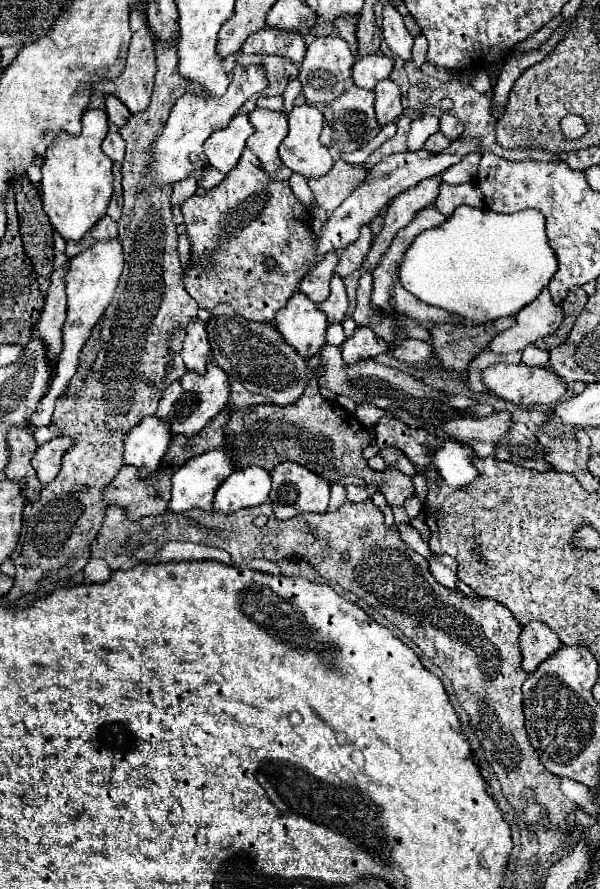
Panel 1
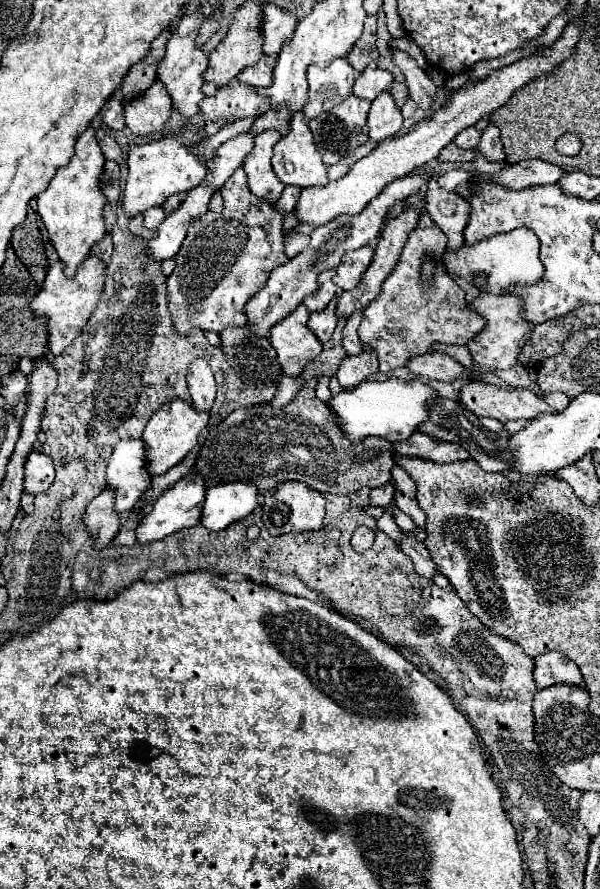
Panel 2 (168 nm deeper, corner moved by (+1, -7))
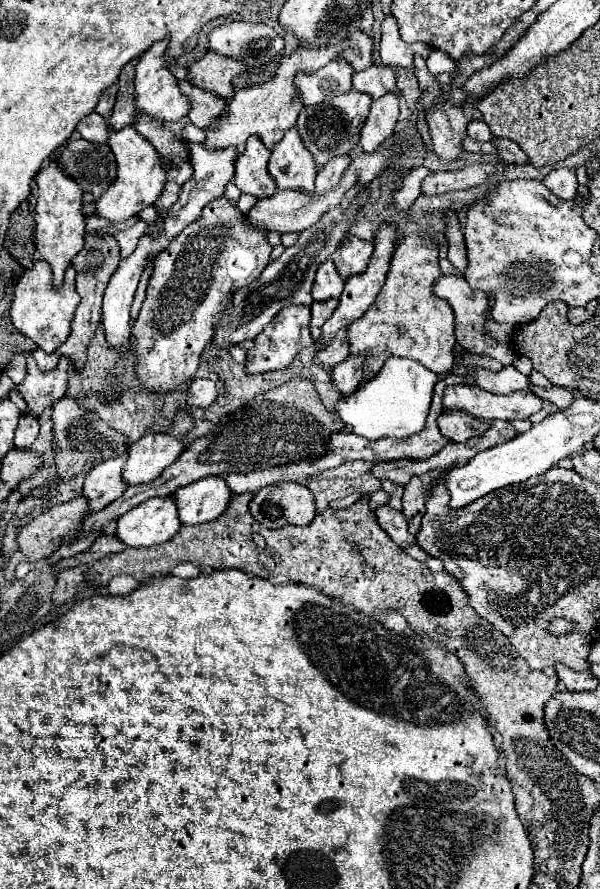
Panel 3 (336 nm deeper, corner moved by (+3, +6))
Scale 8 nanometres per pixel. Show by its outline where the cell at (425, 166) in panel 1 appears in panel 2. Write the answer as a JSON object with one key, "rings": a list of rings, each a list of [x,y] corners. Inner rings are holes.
{"rings":[[[422,171],[412,173],[412,177],[400,177],[398,181],[392,181],[390,185],[386,185],[386,189],[378,197],[374,197],[364,207],[362,213],[358,213],[354,217],[336,217],[334,221],[330,221],[330,225],[316,227],[310,235],[308,247],[302,253],[298,253],[294,259],[290,259],[288,263],[276,267],[270,273],[266,285],[244,305],[244,313],[248,317],[246,333],[254,335],[254,337],[268,337],[270,329],[276,323],[280,323],[284,317],[288,317],[304,301],[304,297],[308,297],[316,291],[316,279],[322,271],[336,269],[336,265],[340,263],[340,259],[346,251],[360,249],[362,245],[376,239],[386,221],[388,209],[394,203],[404,201],[410,193],[418,191],[422,185],[426,185],[426,181],[428,181],[428,175],[422,175]]]}

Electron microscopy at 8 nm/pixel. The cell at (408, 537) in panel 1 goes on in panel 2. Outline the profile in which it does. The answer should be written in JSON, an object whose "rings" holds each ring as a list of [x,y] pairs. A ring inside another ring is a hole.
{"rings":[[[384,513],[384,515],[378,519],[378,529],[380,529],[382,533],[386,533],[388,537],[392,537],[394,541],[400,541],[400,537],[402,537],[400,527],[394,523],[394,519],[392,519],[390,513]]]}

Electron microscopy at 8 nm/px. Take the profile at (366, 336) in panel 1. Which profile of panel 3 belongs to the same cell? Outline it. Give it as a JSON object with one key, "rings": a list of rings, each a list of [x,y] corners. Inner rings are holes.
{"rings":[[[348,356],[348,360],[340,362],[332,372],[332,380],[344,396],[354,392],[364,380],[364,356]]]}

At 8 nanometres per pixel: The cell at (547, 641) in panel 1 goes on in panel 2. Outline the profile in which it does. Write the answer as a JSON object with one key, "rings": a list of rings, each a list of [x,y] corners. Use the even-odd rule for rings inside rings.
{"rings":[[[544,653],[534,659],[536,669],[534,669],[534,679],[538,689],[546,689],[558,683],[568,683],[576,687],[584,687],[584,679],[578,673],[578,667],[570,663],[562,653]]]}

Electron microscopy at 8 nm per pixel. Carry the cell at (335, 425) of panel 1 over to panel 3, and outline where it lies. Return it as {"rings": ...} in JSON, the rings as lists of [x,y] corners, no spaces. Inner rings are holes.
{"rings":[[[294,378],[272,392],[264,392],[254,396],[240,412],[232,412],[232,416],[222,416],[220,422],[212,428],[210,434],[190,442],[186,450],[176,458],[176,464],[170,464],[152,484],[130,486],[118,500],[108,504],[100,512],[92,512],[84,520],[84,532],[72,544],[62,544],[52,560],[70,558],[78,552],[88,550],[94,540],[102,534],[102,528],[110,522],[134,508],[136,504],[146,502],[152,496],[168,496],[178,488],[192,484],[192,480],[200,480],[204,476],[224,476],[228,472],[252,472],[264,468],[276,468],[284,464],[298,464],[300,460],[316,460],[328,452],[330,434],[344,430],[342,420],[328,412],[316,392],[316,386],[310,378]]]}

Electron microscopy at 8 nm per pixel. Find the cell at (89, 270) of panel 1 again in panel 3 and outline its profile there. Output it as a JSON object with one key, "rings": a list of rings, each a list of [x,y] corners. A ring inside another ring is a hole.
{"rings":[[[36,260],[34,266],[30,270],[26,270],[16,284],[10,318],[22,334],[32,338],[48,354],[54,352],[60,344],[64,344],[64,340],[70,336],[74,310],[80,302],[80,296],[78,296],[74,284],[76,284],[76,272],[70,266],[64,276],[64,282],[60,286],[54,286],[52,284],[52,266],[46,260]]]}

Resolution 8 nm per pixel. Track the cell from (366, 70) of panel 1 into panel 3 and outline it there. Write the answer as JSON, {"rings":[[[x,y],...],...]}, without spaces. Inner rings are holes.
{"rings":[[[372,64],[370,68],[366,68],[362,72],[356,72],[352,84],[358,92],[366,92],[376,100],[376,98],[384,96],[386,92],[396,90],[394,68],[384,66],[384,64]]]}

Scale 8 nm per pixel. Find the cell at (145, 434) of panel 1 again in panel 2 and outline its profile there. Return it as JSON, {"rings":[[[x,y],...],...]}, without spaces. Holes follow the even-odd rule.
{"rings":[[[142,439],[120,441],[106,467],[106,487],[116,493],[114,511],[132,511],[148,485],[150,481],[142,473]]]}

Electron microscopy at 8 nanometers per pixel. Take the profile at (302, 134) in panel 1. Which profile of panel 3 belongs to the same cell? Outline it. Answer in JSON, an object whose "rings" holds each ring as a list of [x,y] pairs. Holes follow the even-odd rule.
{"rings":[[[296,126],[290,128],[286,136],[280,140],[280,144],[276,144],[276,148],[272,150],[268,172],[282,190],[314,190],[316,162],[312,160],[308,148],[304,148],[304,142],[300,140]]]}

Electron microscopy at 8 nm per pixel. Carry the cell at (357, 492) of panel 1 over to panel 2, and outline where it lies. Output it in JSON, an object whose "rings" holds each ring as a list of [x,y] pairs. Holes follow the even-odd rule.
{"rings":[[[388,481],[386,485],[382,485],[382,487],[376,487],[376,489],[372,489],[372,493],[370,493],[370,505],[378,505],[378,507],[386,507],[390,501],[392,501],[392,497],[394,497],[394,483],[392,481]]]}

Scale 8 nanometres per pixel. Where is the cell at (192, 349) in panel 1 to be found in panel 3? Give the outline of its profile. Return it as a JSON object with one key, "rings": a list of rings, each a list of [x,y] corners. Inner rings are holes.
{"rings":[[[198,378],[192,380],[192,384],[188,386],[188,406],[200,406],[200,408],[208,408],[214,400],[216,400],[218,392],[214,388],[214,382],[208,378]]]}

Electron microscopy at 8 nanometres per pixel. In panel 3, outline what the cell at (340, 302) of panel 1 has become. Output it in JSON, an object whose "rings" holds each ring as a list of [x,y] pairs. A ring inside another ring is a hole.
{"rings":[[[330,298],[330,300],[324,300],[324,302],[314,302],[314,304],[310,306],[310,310],[312,310],[310,332],[312,332],[314,340],[320,336],[322,324],[332,316],[332,310],[336,308],[336,304],[338,304],[338,298]]]}

